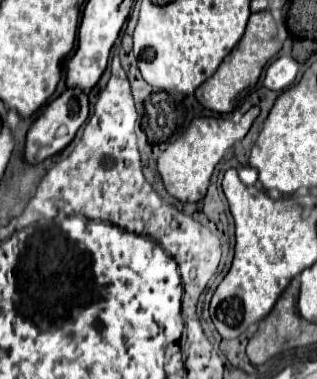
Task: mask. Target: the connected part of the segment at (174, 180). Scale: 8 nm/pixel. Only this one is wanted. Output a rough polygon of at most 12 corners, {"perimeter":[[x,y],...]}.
{"perimeter":[[260,108],[240,122],[194,118],[158,158],[180,202],[206,196],[214,166],[242,140]]}

